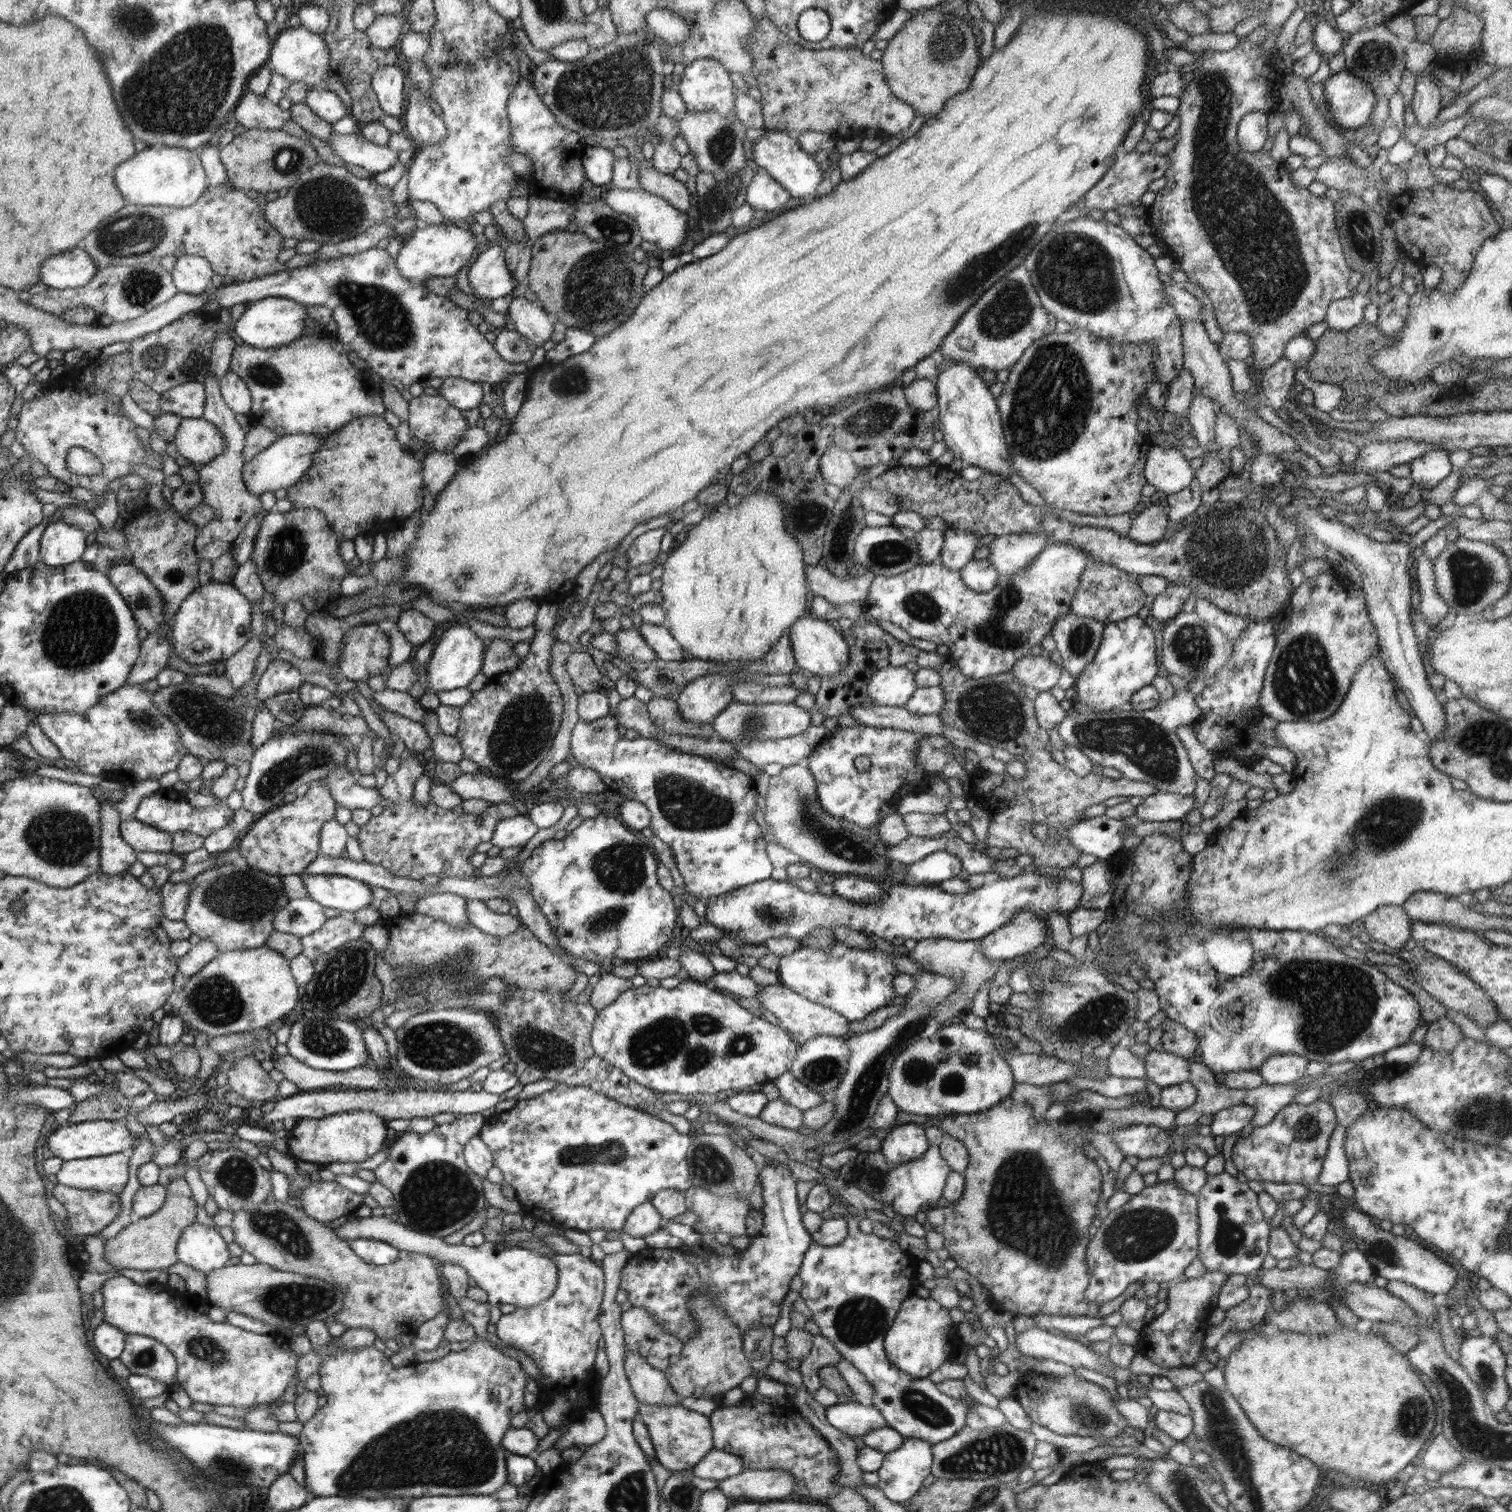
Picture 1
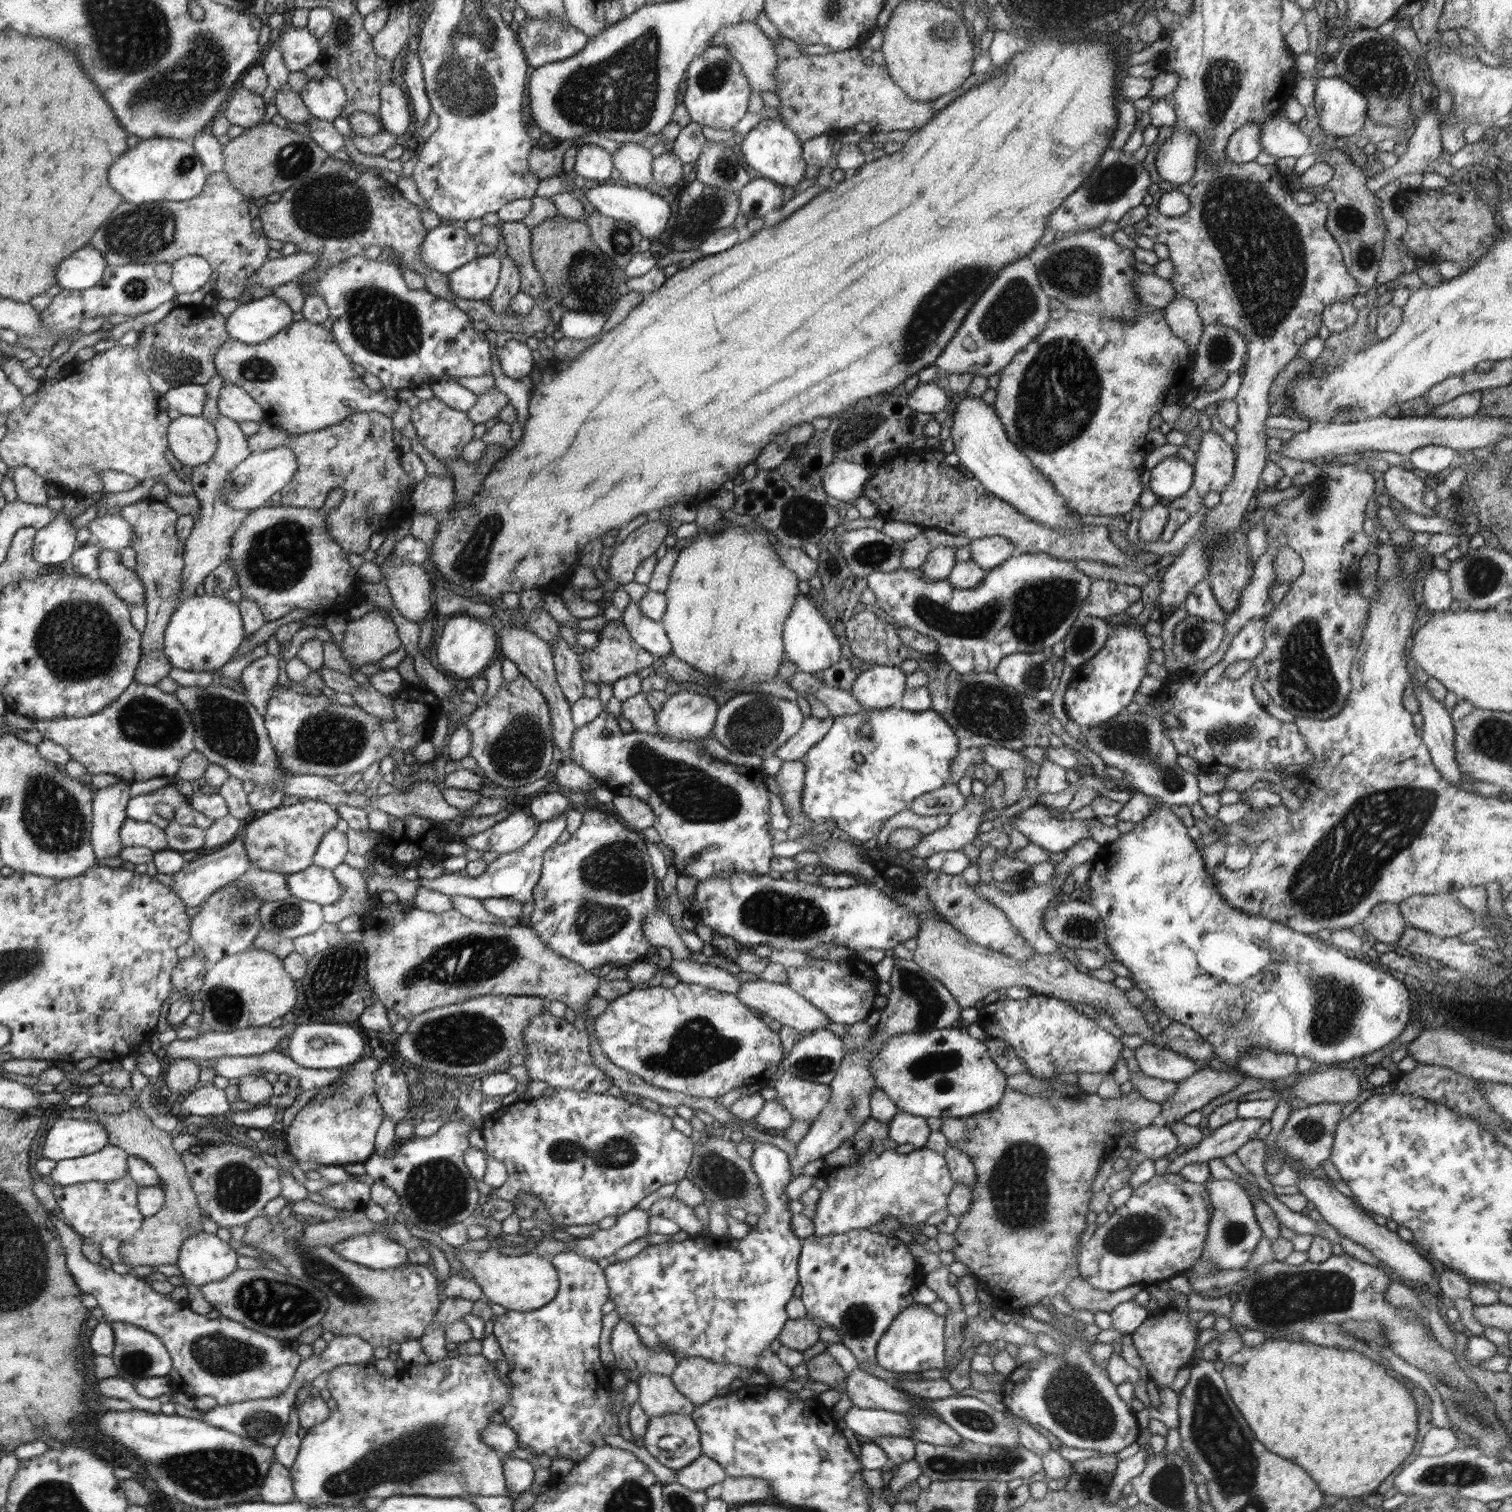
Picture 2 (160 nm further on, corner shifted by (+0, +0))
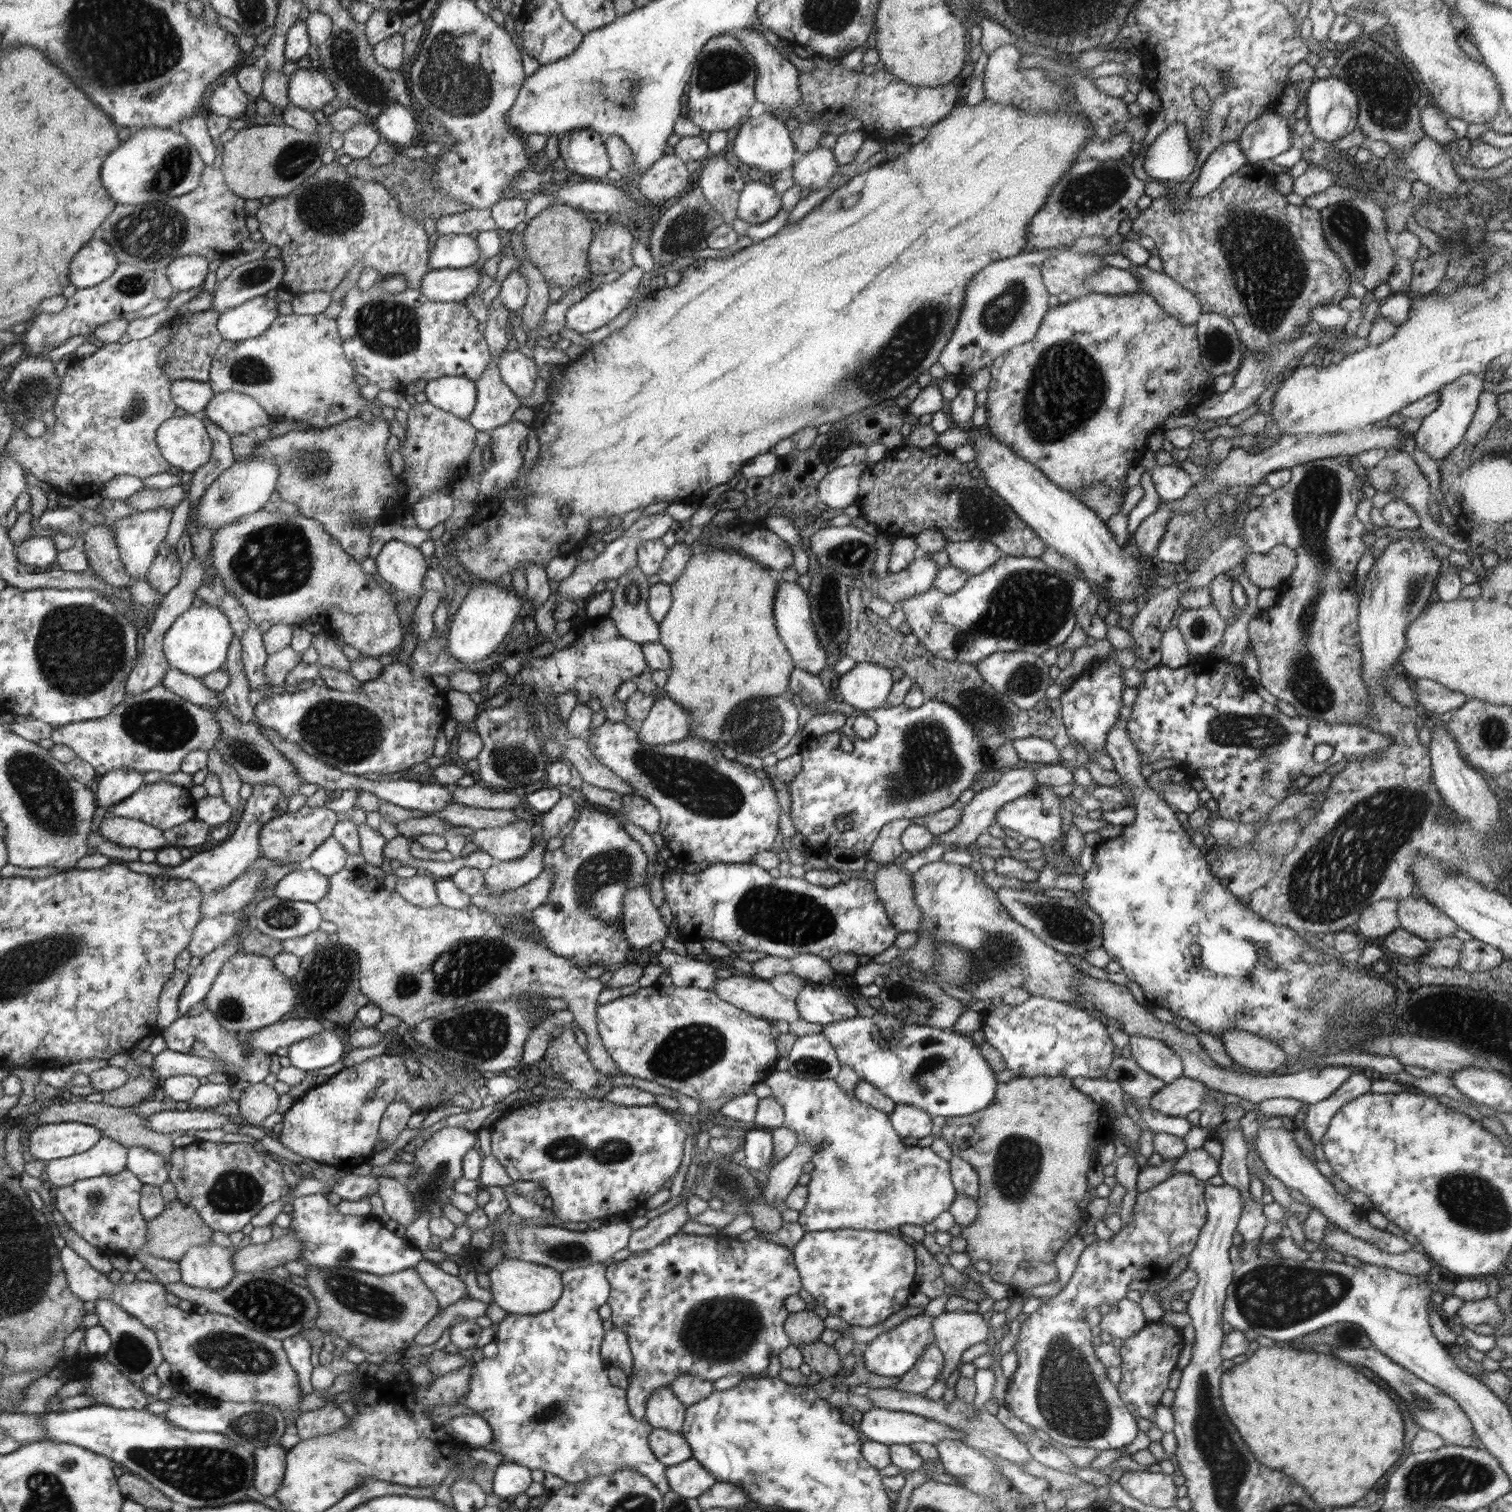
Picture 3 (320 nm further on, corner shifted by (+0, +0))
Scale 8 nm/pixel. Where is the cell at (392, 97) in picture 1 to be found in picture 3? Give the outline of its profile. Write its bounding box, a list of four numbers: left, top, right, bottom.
[372,104,417,148]

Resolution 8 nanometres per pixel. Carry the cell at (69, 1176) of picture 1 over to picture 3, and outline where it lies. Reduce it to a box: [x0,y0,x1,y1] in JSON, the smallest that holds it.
[44,1135,127,1188]

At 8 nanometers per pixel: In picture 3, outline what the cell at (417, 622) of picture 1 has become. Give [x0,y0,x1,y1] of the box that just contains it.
[376,541,430,599]

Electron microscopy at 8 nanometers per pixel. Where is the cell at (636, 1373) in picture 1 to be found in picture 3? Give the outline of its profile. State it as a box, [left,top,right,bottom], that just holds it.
[646,1385,687,1433]

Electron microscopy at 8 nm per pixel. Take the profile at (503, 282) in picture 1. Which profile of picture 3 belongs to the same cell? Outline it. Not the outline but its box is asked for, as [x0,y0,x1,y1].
[419,265,484,302]

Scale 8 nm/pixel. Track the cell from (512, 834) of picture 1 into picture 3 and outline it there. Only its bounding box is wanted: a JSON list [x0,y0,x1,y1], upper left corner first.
[472,819,534,862]

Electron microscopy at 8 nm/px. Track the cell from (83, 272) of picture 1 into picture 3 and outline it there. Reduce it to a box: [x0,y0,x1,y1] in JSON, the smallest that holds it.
[71,235,119,289]

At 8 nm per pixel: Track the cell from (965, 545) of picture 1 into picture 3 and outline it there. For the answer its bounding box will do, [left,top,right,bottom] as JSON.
[861,552,939,606]

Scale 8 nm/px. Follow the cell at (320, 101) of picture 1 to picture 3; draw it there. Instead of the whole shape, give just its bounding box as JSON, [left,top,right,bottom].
[287,67,335,112]

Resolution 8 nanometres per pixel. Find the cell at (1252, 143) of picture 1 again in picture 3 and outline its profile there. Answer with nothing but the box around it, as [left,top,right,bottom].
[1190,140,1248,198]

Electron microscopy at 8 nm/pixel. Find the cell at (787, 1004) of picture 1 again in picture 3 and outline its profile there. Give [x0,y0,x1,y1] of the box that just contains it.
[711,973,802,1023]

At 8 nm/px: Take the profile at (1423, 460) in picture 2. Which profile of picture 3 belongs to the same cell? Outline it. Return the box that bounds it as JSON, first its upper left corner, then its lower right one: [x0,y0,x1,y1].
[1415,375,1485,464]

